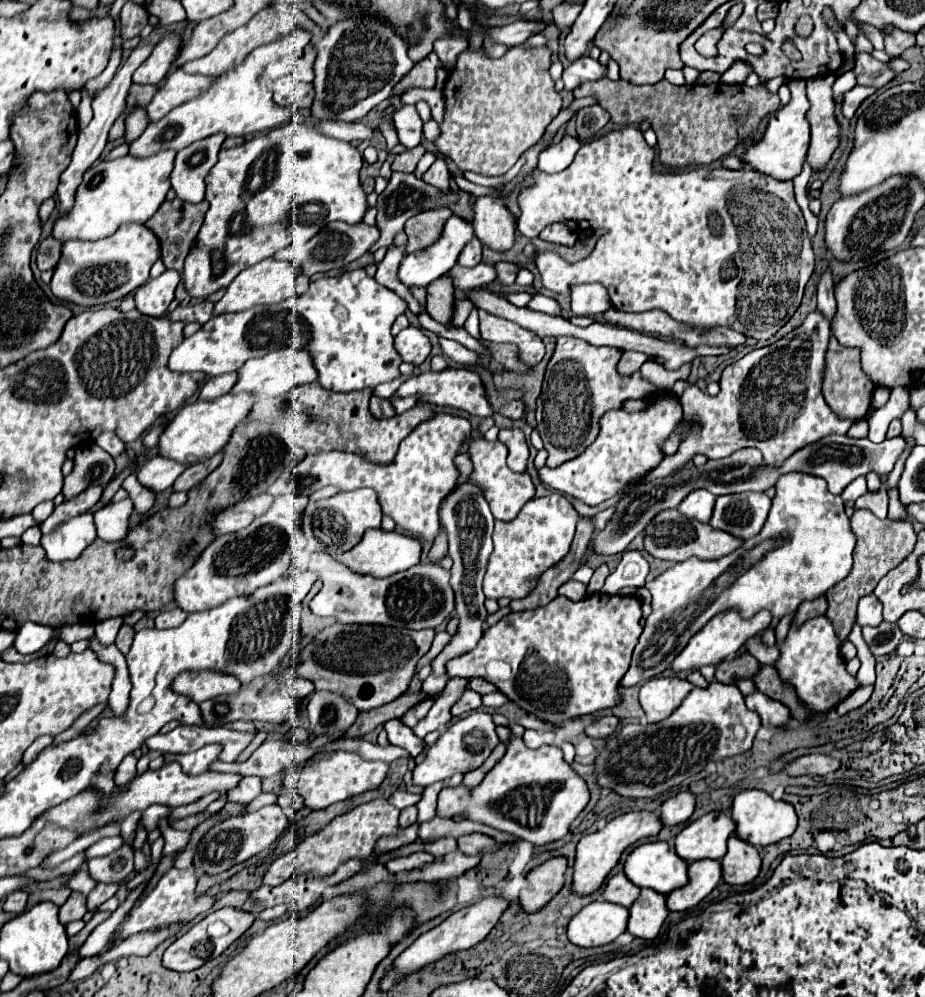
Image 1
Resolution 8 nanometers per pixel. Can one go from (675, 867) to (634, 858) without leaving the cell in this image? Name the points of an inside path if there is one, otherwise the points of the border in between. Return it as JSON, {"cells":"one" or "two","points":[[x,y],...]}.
{"cells":"one","points":[[655,868]]}

